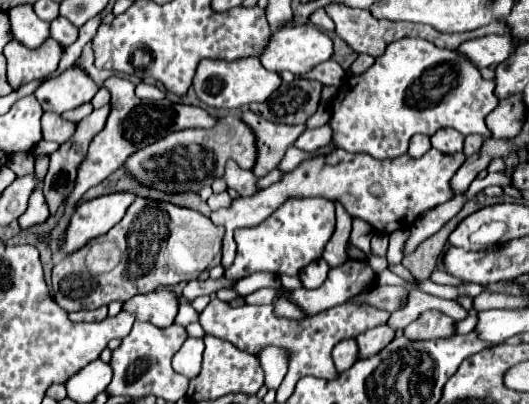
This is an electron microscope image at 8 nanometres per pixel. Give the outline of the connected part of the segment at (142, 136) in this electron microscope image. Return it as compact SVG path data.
M109 77L103 85L111 91L111 113L109 113L109 119L107 119L107 125L103 127L103 131L93 139L93 143L89 147L89 153L87 153L87 159L83 161L83 167L77 173L75 189L73 189L73 193L67 199L67 213L65 213L65 217L59 221L59 225L51 233L53 247L57 247L61 235L65 231L65 227L67 227L67 219L75 211L75 203L83 197L83 193L89 187L101 183L113 171L117 171L123 165L123 159L127 159L127 155L133 155L137 149L141 149L145 145L151 145L151 143L163 139L165 135L169 135L173 131L181 131L181 129L189 129L189 127L209 129L209 127L213 127L217 123L217 117L209 115L201 107L173 103L171 99L145 103L145 101L141 101L135 95L135 85L129 79L123 79L123 77Z

